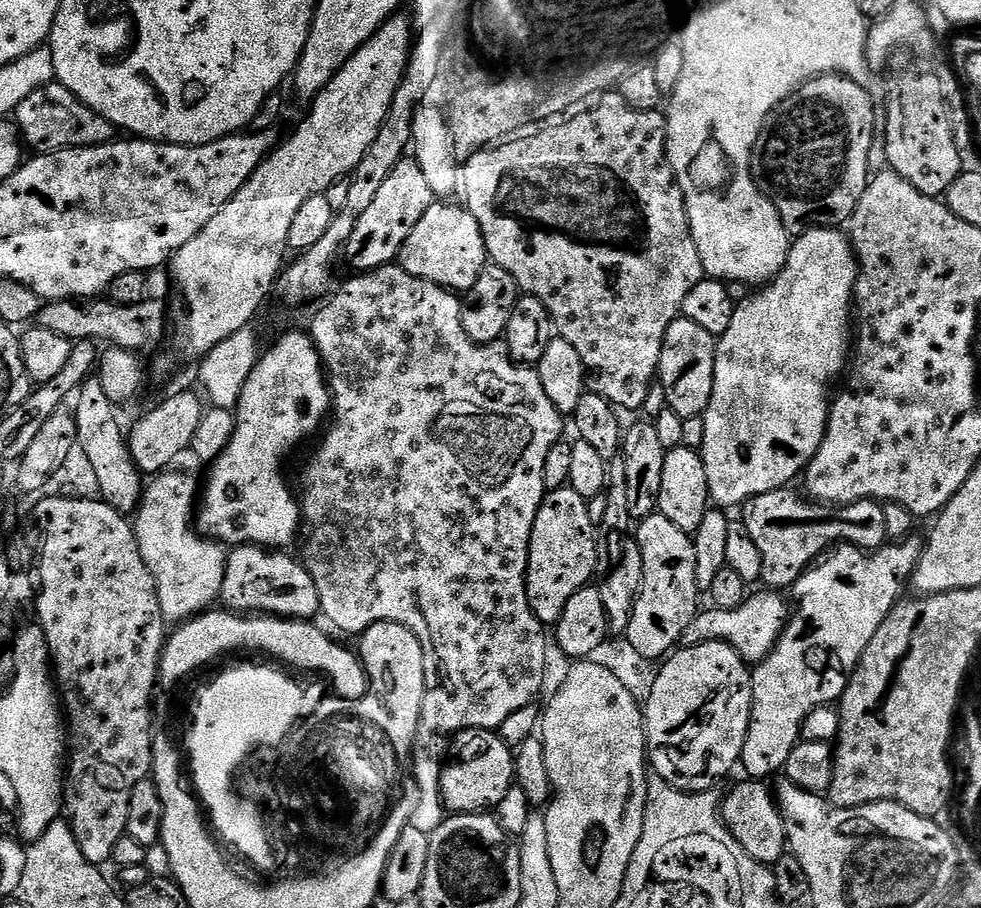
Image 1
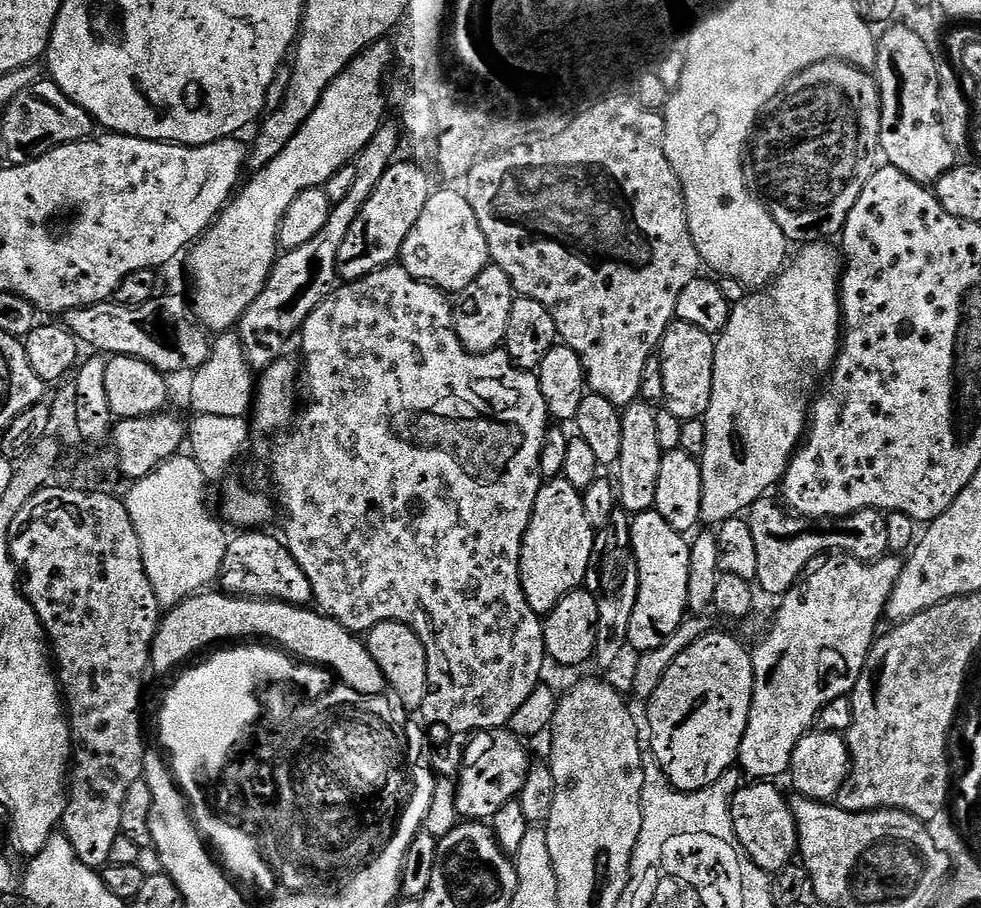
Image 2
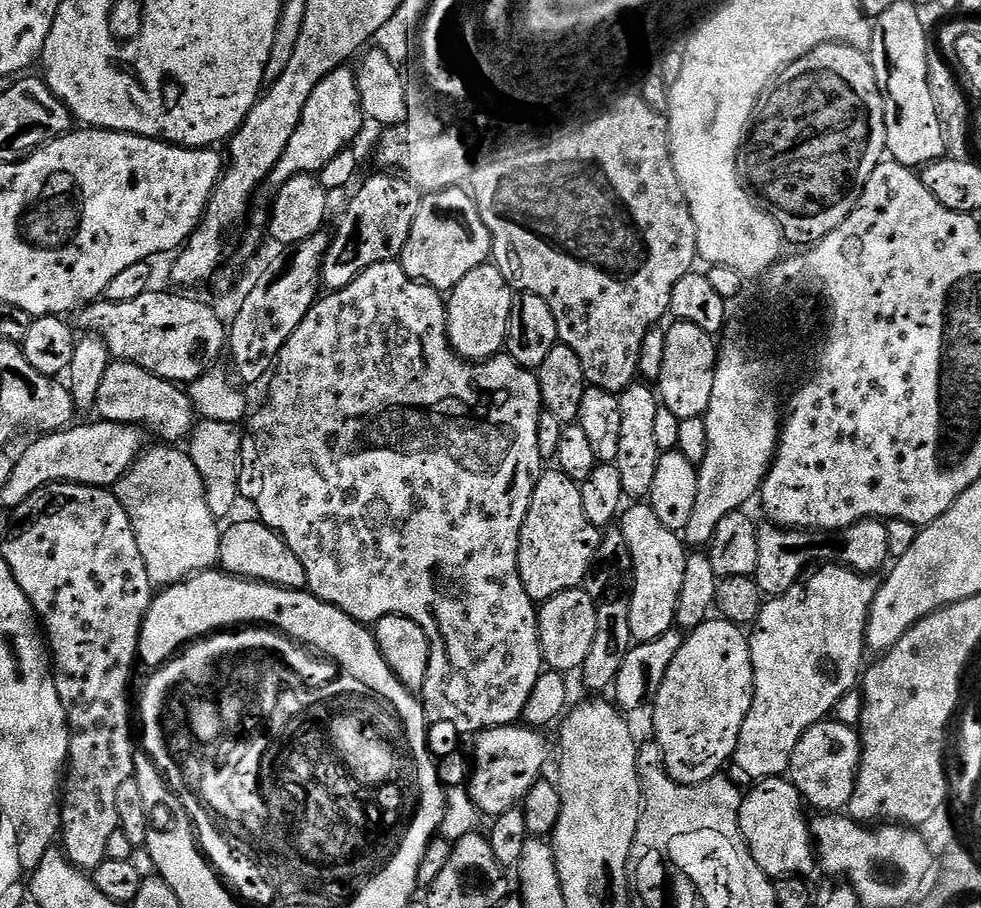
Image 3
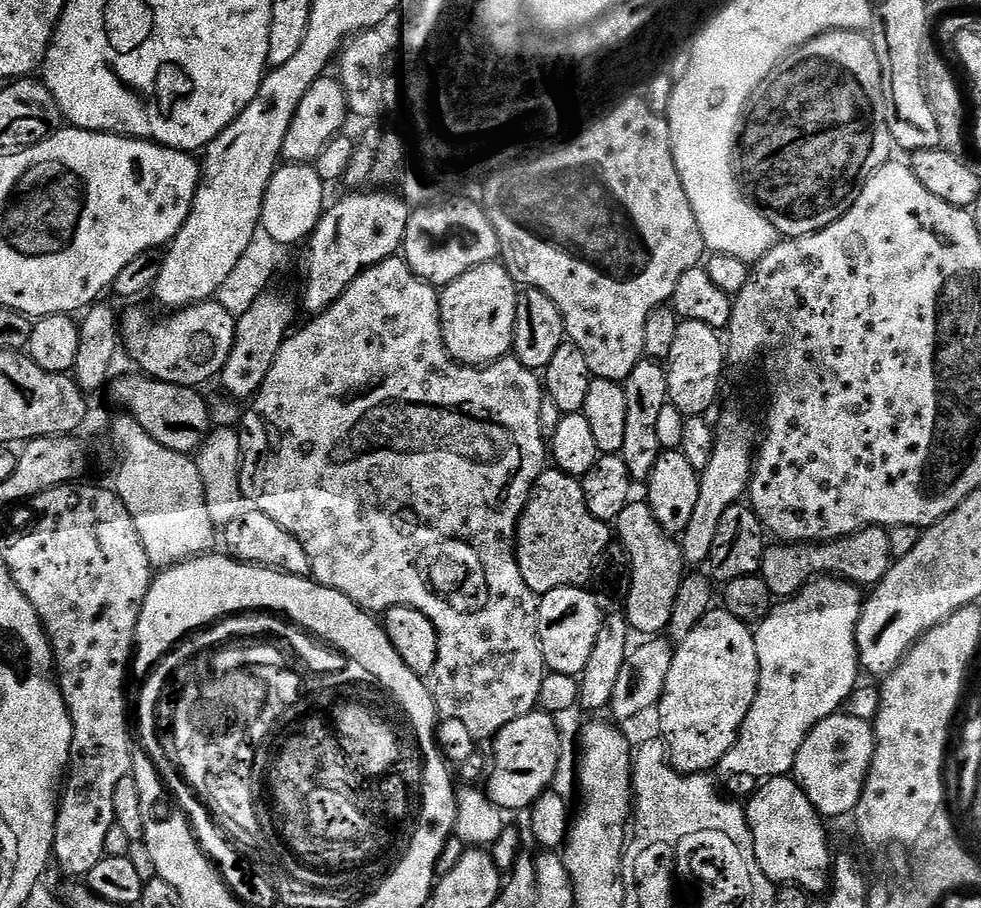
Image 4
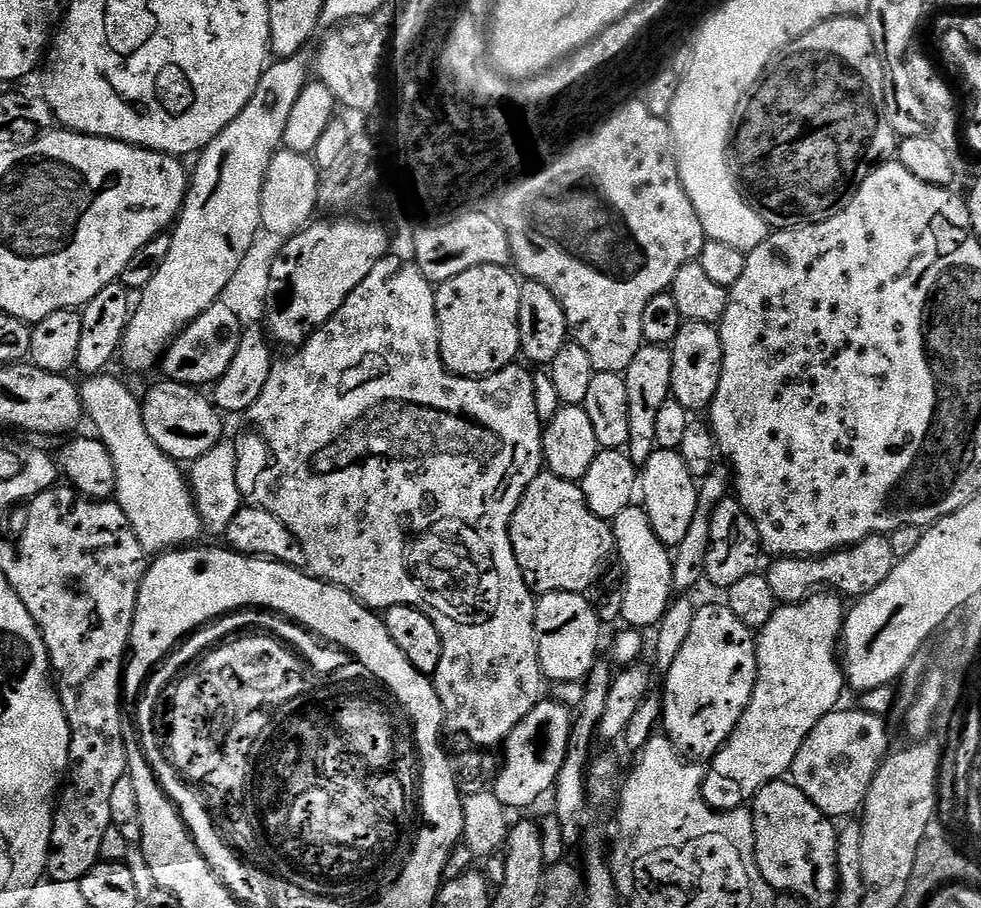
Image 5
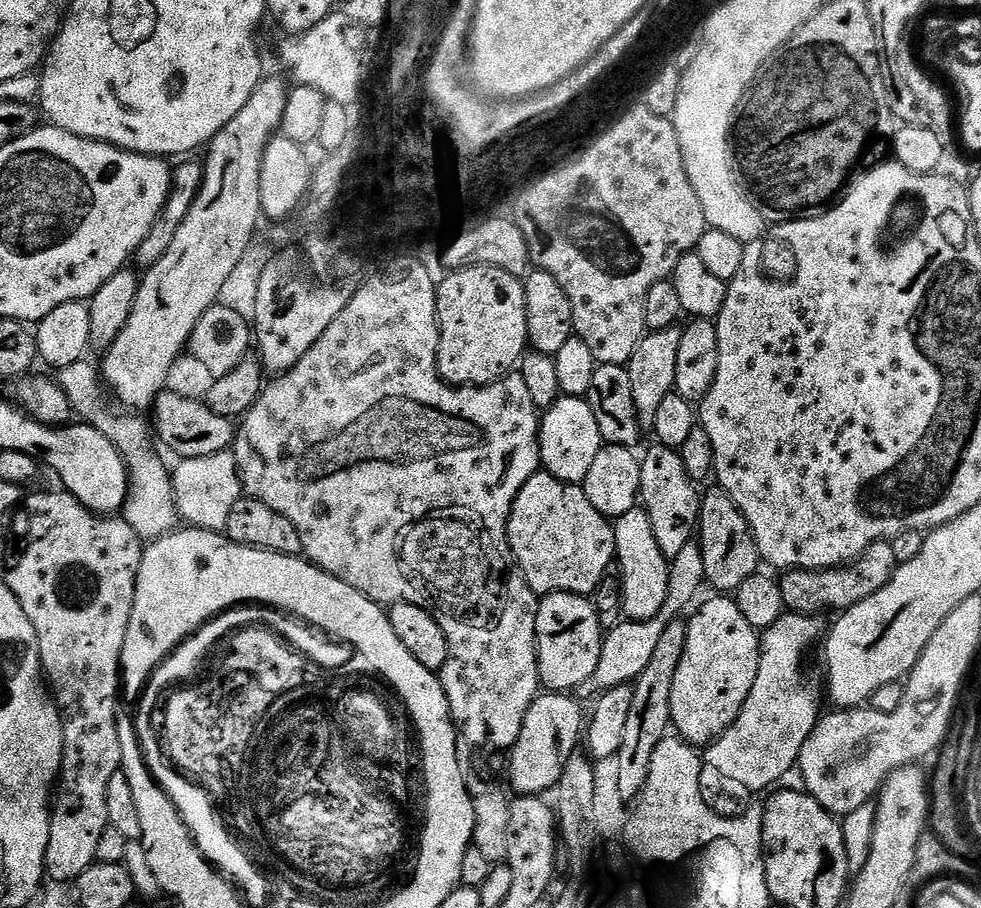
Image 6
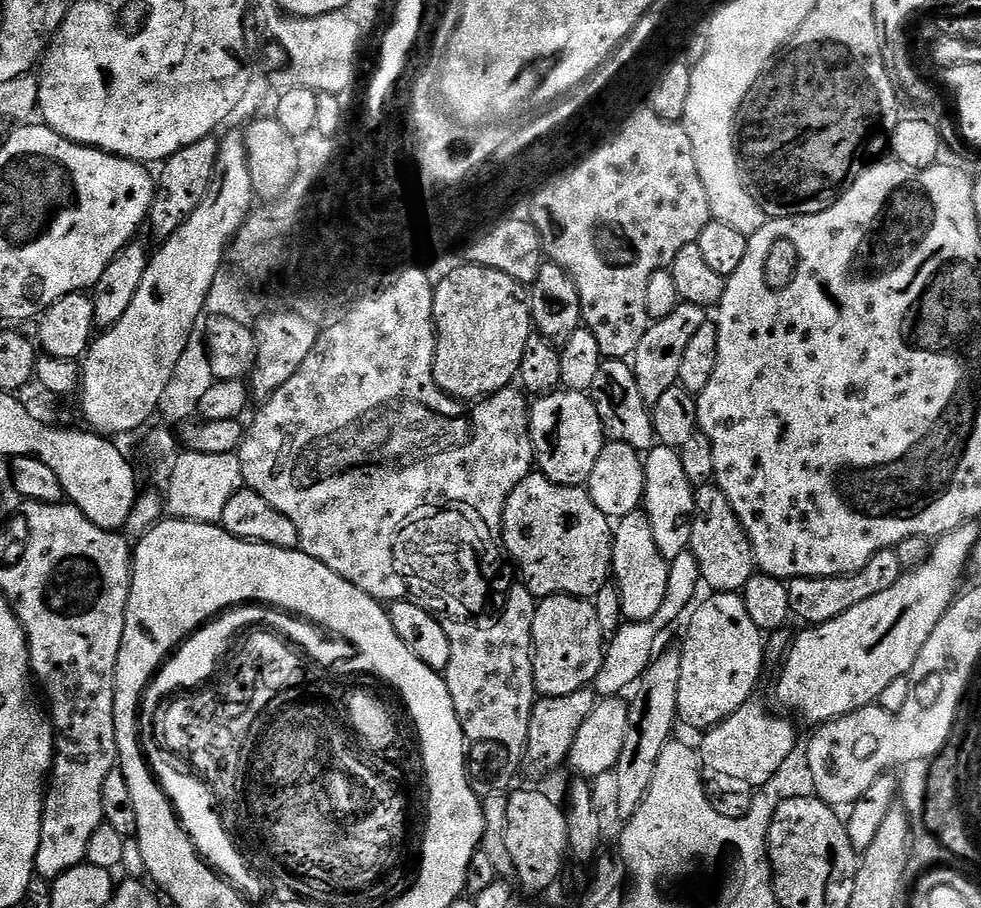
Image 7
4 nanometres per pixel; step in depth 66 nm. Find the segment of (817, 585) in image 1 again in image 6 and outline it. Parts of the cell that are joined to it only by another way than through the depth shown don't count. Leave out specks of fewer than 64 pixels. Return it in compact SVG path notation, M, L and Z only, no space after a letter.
M788 612L787 614L780 616L778 618L778 622L774 622L774 626L770 626L769 628L763 629L762 635L760 637L760 657L758 658L758 678L754 678L754 686L750 686L750 694L746 698L746 702L742 706L742 710L738 714L738 718L732 723L732 725L730 725L729 728L726 729L726 731L724 731L724 733L722 733L718 737L718 739L713 740L711 744L707 745L707 747L705 747L703 749L702 760L703 760L703 763L705 765L708 764L710 766L714 766L714 768L717 769L720 773L723 773L723 776L731 777L731 780L742 782L743 785L745 785L746 787L749 788L749 790L750 790L750 792L752 794L758 794L758 792L762 791L763 788L768 788L769 787L768 789L771 789L773 786L776 786L776 785L771 786L771 784L778 783L779 780L782 779L783 776L786 775L787 772L791 770L791 768L792 768L792 771L793 771L793 769L795 769L797 767L797 765L799 765L799 763L800 763L800 755L802 754L802 746L806 746L806 738L810 738L810 734L814 730L814 726L816 725L816 723L818 721L820 721L820 718L821 718L821 715L822 715L822 709L820 709L820 696L821 696L821 700L822 700L822 688L821 688L821 685L820 685L820 688L819 688L819 686L816 685L814 681L807 680L807 678L804 677L804 659L806 659L807 656L808 656L808 648L814 647L815 644L816 644L816 647L817 647L817 645L819 645L821 643L822 637L825 635L825 632L826 632L825 625L823 625L823 626L820 625L820 620L821 620L821 617L819 615L803 616L802 614L798 614L797 612Z

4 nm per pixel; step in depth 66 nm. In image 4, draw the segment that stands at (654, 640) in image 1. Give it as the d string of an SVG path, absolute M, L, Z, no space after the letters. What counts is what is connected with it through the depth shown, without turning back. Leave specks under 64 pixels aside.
M629 502L614 521L614 532L626 553L627 563L632 563L628 604L626 600L628 627L633 633L641 632L641 637L655 637L667 629L674 610L674 598L682 579L680 545L658 526L647 502Z

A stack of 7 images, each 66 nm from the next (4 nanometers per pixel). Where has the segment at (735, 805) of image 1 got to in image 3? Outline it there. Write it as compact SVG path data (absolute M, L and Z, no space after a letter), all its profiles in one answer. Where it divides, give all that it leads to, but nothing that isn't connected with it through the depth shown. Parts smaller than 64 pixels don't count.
M770 776L766 780L753 783L751 787L752 789L743 793L743 799L740 801L740 829L752 855L753 865L768 878L808 874L804 872L810 871L812 867L815 869L818 861L812 843L812 829L809 817L804 817L806 804L800 791L794 787L791 780L778 776Z

